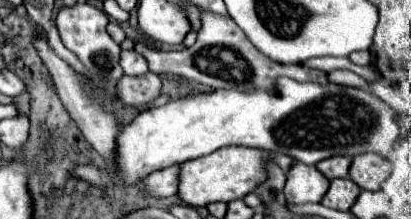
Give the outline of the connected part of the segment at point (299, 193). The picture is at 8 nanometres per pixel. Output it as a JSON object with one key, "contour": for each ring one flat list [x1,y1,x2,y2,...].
{"contour":[[296,163,288,171,288,181,286,181,286,199,288,203,320,203,324,193,328,191,330,181,326,175,320,175,320,171,314,165,304,165]]}

